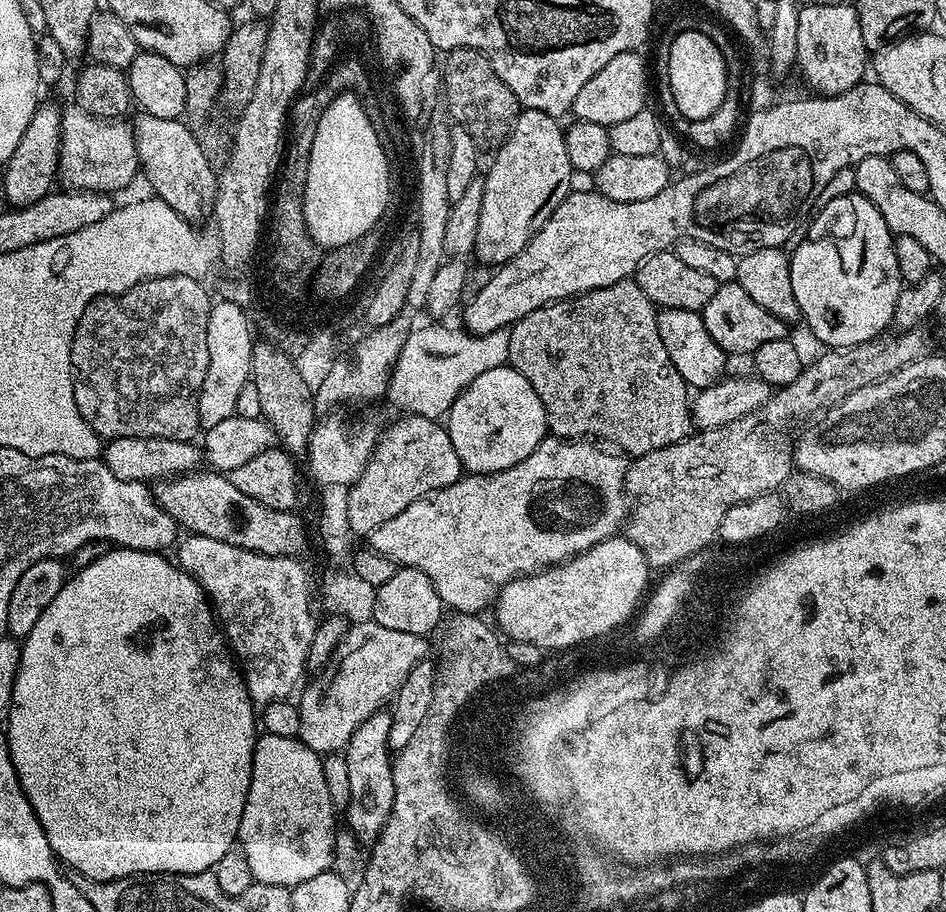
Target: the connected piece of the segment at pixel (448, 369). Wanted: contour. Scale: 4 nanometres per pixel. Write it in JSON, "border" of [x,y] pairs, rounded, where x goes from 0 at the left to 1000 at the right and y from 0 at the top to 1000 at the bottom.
{"border":[[[457,353],[453,360],[440,357],[436,361],[419,395],[412,422],[412,434],[419,438],[421,446],[428,447],[428,453],[443,454],[460,462],[476,451],[479,441],[501,414],[505,414],[505,410],[514,410],[507,400],[507,368],[490,362],[477,364],[465,355],[468,354]]]}

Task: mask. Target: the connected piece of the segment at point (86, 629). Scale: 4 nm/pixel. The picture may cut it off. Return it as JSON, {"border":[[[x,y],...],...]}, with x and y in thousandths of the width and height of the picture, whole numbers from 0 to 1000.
{"border":[[[118,599],[115,600],[112,607],[108,607],[108,612],[103,614],[94,613],[92,615],[93,620],[81,632],[79,628],[75,634],[68,637],[66,647],[61,647],[61,651],[53,660],[53,664],[49,664],[49,669],[44,669],[44,678],[40,678],[40,682],[36,682],[36,691],[32,691],[32,695],[24,698],[21,707],[21,729],[15,748],[15,765],[6,791],[6,797],[8,797],[6,799],[8,826],[15,836],[17,851],[25,864],[27,875],[49,914],[51,927],[54,928],[55,935],[59,939],[60,944],[68,950],[73,947],[73,953],[76,956],[86,956],[88,961],[96,965],[124,965],[130,961],[143,961],[149,956],[218,956],[227,953],[229,945],[239,935],[246,933],[247,927],[251,924],[253,904],[256,901],[257,886],[261,879],[261,868],[264,866],[266,826],[273,810],[272,777],[268,775],[266,766],[262,764],[257,740],[241,709],[240,702],[237,700],[234,685],[230,683],[230,677],[220,655],[216,652],[216,646],[212,645],[211,639],[200,627],[196,627],[189,618],[183,616],[179,611],[178,615],[173,610],[177,609],[169,605],[151,605],[146,601]]]}

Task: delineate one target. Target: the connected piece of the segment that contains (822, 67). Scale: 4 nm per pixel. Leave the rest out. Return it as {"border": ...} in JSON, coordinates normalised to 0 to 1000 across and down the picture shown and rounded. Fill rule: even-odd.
{"border":[[[894,2],[890,7],[856,7],[851,3],[847,8],[840,73],[846,75],[851,90],[863,100],[859,102],[866,103],[868,106],[890,104],[891,101],[904,96],[914,87],[913,75],[915,79],[919,70],[920,58],[911,42],[911,29],[907,24],[907,15],[900,3]]]}

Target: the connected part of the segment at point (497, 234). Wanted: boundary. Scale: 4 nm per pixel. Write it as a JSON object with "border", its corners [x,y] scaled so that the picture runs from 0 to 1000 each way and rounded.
{"border":[[[554,118],[541,145],[530,162],[523,163],[524,177],[516,184],[516,195],[511,196],[510,235],[505,235],[505,259],[503,261],[502,284],[508,291],[527,292],[542,285],[560,261],[578,243],[585,230],[606,209],[607,185],[603,169],[598,169],[598,154],[593,133],[573,121]]]}

